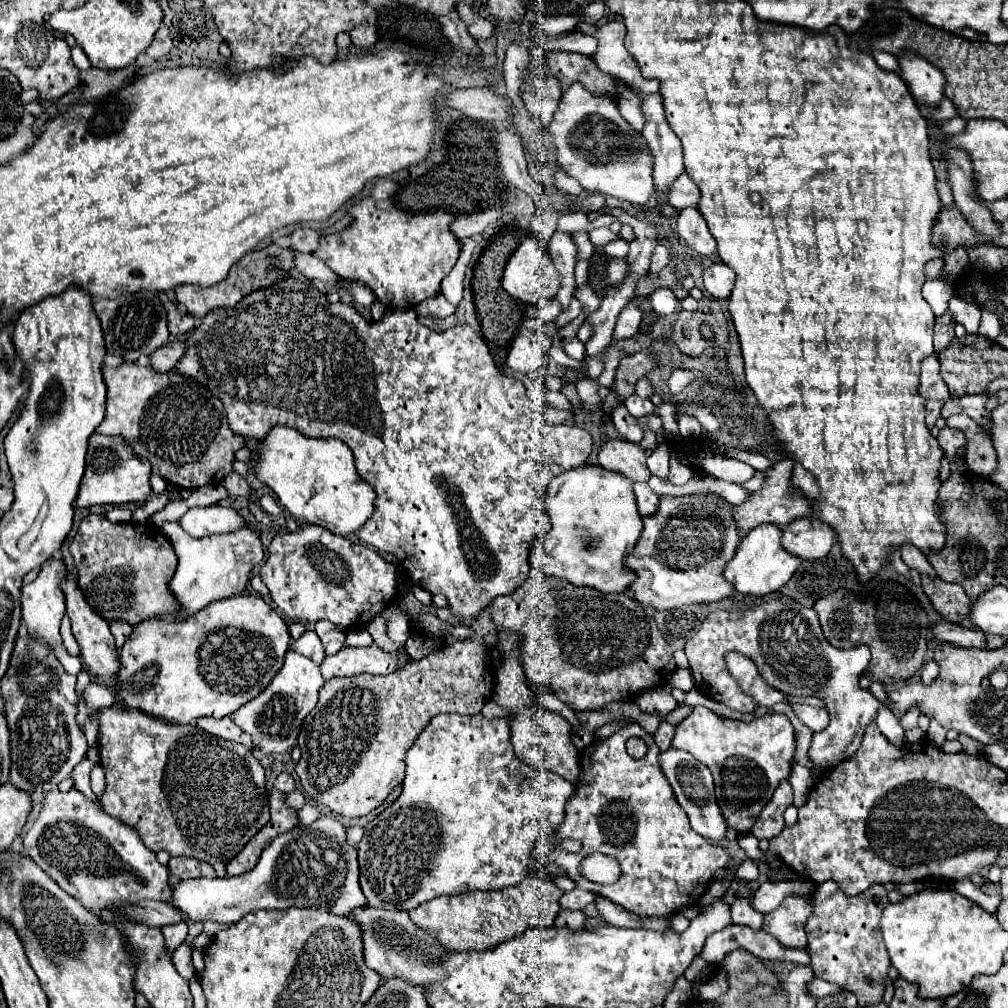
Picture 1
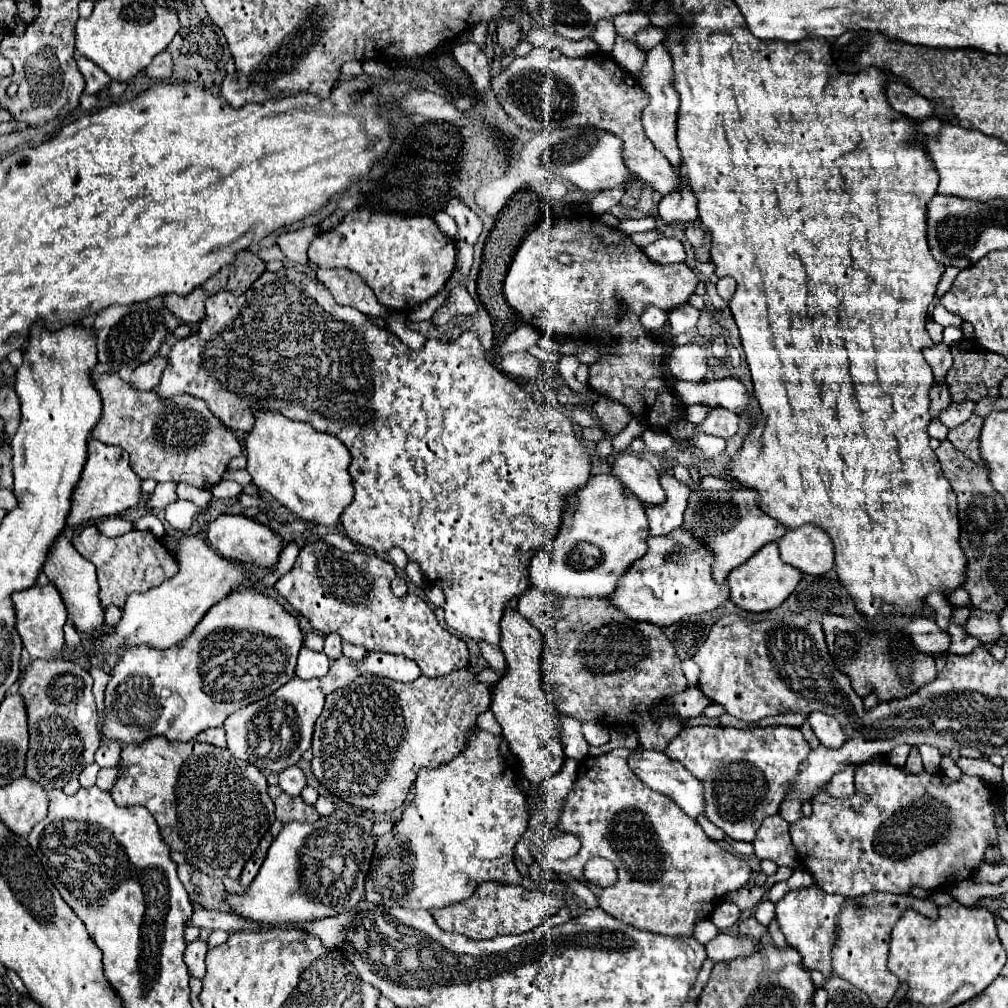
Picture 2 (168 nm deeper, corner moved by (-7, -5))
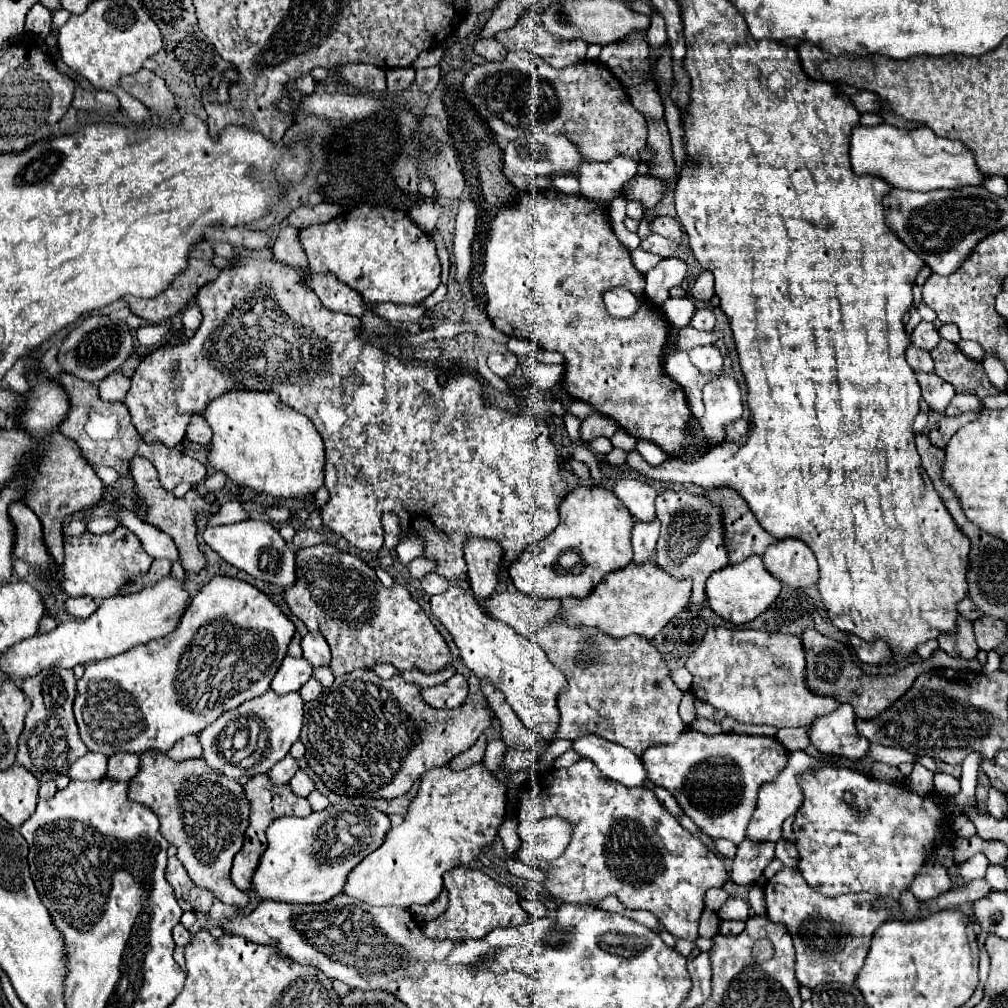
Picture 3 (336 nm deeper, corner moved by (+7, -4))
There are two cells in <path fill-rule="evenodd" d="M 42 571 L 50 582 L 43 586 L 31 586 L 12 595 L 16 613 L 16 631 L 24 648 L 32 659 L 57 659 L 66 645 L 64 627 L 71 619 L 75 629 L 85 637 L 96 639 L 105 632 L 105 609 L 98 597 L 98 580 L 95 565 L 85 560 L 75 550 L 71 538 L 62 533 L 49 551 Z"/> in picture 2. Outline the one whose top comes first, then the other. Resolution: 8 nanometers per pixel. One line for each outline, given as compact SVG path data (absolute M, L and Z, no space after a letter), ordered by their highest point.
M62 533L55 541L49 551L46 564L42 571L47 575L50 582L59 590L59 594L68 612L68 619L71 619L75 629L85 637L96 639L105 632L104 615L105 609L98 597L98 580L95 565L85 560L75 550L71 538Z
M49 582L43 586L31 586L12 595L16 613L16 631L24 648L32 659L57 659L66 645L64 627L68 622L68 612L56 586Z

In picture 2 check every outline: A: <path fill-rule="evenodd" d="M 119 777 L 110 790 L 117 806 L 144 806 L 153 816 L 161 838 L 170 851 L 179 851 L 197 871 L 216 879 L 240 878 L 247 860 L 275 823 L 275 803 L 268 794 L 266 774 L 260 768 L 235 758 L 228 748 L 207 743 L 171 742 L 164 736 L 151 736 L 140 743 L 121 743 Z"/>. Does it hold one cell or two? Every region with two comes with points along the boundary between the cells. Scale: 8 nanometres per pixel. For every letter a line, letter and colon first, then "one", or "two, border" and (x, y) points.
A: one

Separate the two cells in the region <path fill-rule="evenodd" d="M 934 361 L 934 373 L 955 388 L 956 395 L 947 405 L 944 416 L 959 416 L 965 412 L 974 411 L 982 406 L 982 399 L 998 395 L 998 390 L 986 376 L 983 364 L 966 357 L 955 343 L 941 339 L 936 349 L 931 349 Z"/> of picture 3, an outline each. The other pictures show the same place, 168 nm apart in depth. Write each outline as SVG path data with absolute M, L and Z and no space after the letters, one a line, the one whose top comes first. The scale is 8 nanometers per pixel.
M941 339L936 349L931 349L934 373L955 388L956 394L978 397L998 395L998 390L986 376L983 364L966 357L955 343Z
M956 394L947 405L944 416L959 416L965 412L974 411L982 406L982 400L968 394Z

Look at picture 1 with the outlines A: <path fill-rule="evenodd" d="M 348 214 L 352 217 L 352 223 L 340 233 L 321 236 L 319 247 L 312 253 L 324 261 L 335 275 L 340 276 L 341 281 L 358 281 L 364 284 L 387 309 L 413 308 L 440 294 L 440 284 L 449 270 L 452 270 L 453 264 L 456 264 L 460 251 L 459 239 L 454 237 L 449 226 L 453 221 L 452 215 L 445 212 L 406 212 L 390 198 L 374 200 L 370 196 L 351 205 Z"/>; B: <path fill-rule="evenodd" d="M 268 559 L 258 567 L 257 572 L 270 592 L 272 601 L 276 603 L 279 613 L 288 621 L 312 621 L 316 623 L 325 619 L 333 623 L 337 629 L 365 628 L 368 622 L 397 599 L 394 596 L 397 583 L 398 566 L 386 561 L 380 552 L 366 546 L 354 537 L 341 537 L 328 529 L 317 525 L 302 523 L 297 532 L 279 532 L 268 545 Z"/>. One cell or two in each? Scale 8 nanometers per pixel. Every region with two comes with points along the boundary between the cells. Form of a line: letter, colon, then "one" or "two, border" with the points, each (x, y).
A: one
B: one

